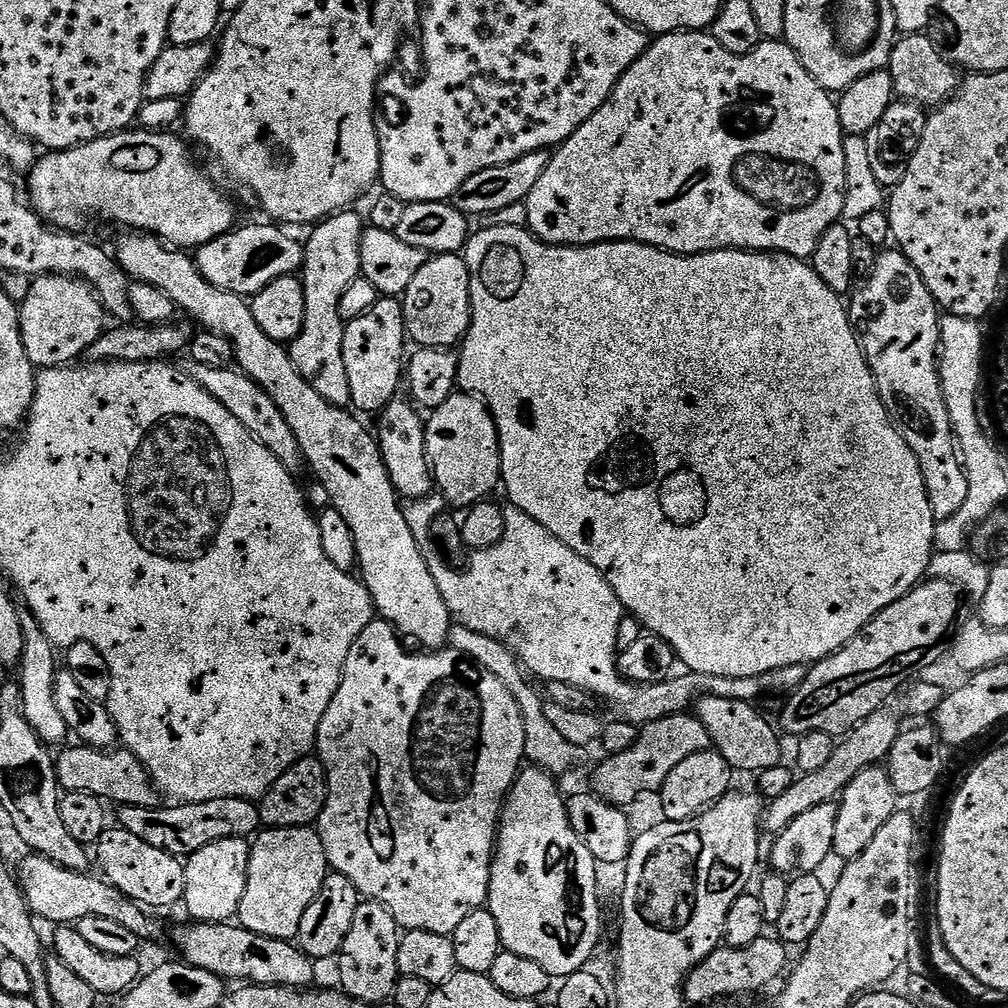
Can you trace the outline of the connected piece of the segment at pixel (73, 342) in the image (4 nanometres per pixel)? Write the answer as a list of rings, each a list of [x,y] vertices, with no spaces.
[[[37,276],[28,285],[26,298],[20,304],[20,329],[26,354],[37,369],[63,368],[83,357],[95,340],[106,331],[106,313],[95,288],[79,276]]]

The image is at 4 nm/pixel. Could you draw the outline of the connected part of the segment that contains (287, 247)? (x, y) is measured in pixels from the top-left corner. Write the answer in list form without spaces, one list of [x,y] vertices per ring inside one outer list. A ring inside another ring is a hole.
[[[272,222],[264,223],[268,224],[237,227],[195,249],[194,259],[200,276],[206,278],[210,286],[218,286],[218,290],[245,298],[257,296],[278,278],[296,276],[304,266],[304,244],[288,233],[291,231]]]

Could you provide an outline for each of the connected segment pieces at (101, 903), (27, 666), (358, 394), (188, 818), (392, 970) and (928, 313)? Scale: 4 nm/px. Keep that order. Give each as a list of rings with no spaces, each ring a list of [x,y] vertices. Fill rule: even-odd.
[[[28,854],[25,857],[20,864],[20,872],[18,868],[18,883],[33,917],[41,921],[49,920],[52,926],[72,926],[77,920],[87,916],[110,918],[110,922],[126,926],[126,930],[130,930],[130,934],[134,934],[141,941],[155,938],[156,928],[148,917],[151,915],[135,900],[119,892],[114,885],[99,875],[96,877],[88,872],[66,870],[44,856]]]
[[[24,610],[20,613],[21,626],[25,636],[25,650],[22,659],[22,667],[18,683],[24,698],[24,716],[34,726],[38,738],[49,746],[63,745],[64,739],[70,736],[70,729],[66,718],[58,710],[58,702],[55,701],[54,686],[58,665],[56,665],[56,652],[51,638],[41,630],[40,623],[34,618],[34,614]]]
[[[382,298],[362,318],[354,318],[344,325],[342,358],[346,358],[346,379],[350,382],[351,407],[357,413],[384,411],[390,401],[397,399],[406,376],[406,329],[404,305],[396,298]]]
[[[214,798],[210,802],[197,804],[171,805],[173,808],[157,806],[123,806],[119,809],[119,827],[126,829],[137,838],[142,838],[149,846],[157,850],[166,850],[166,854],[187,858],[193,856],[202,846],[210,846],[210,842],[222,842],[226,838],[252,838],[261,831],[259,807],[251,800],[242,798]]]
[[[365,899],[354,910],[354,923],[350,925],[350,934],[342,942],[338,953],[340,960],[339,987],[354,1000],[376,1006],[383,1000],[391,1001],[396,994],[396,983],[400,981],[398,970],[398,946],[402,929],[394,922],[394,914],[386,910],[376,900]]]
[[[884,250],[877,255],[874,270],[863,281],[864,284],[851,293],[850,315],[854,327],[862,337],[864,356],[876,376],[876,385],[880,391],[880,401],[886,406],[888,417],[896,425],[896,429],[906,438],[910,450],[920,463],[922,478],[926,482],[926,494],[930,498],[930,510],[936,515],[937,521],[950,518],[962,510],[966,503],[966,474],[964,461],[956,446],[956,435],[950,422],[950,410],[946,410],[946,398],[940,385],[940,322],[941,309],[936,299],[930,294],[926,282],[922,282],[922,274],[914,270],[914,266],[898,250]]]

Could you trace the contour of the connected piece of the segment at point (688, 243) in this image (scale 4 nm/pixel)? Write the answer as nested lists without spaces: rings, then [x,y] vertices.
[[[707,31],[666,32],[657,35],[622,74],[603,106],[563,144],[551,153],[546,170],[534,190],[530,190],[526,205],[528,223],[533,236],[546,244],[583,246],[607,244],[613,240],[632,240],[636,244],[649,244],[663,248],[676,256],[697,256],[703,252],[784,252],[799,260],[808,260],[818,246],[818,240],[830,226],[843,217],[846,206],[846,150],[844,128],[840,125],[840,109],[837,101],[802,66],[798,54],[780,38],[761,39],[750,54],[730,54],[722,50]]]

